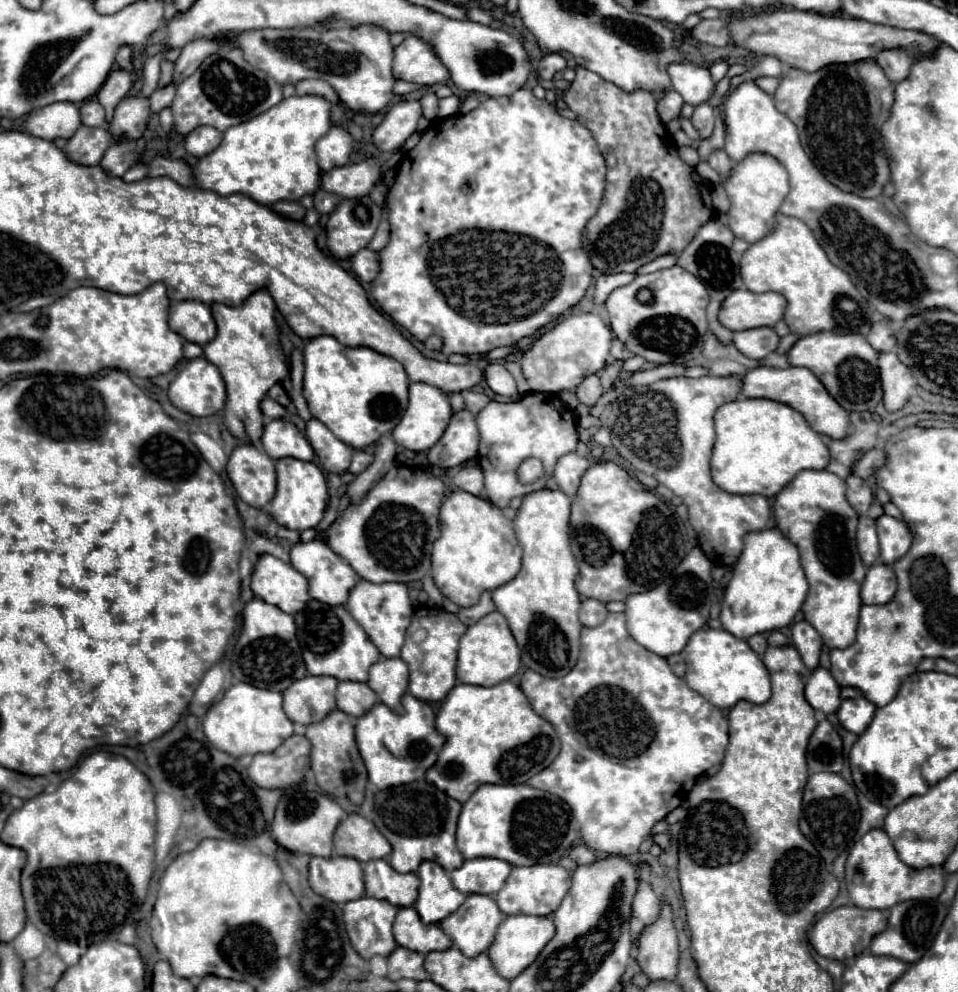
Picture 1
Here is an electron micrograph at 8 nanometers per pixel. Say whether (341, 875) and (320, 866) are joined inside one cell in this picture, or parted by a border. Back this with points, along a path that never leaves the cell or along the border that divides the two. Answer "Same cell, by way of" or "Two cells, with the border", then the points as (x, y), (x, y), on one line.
Same cell, by way of (330, 871)

